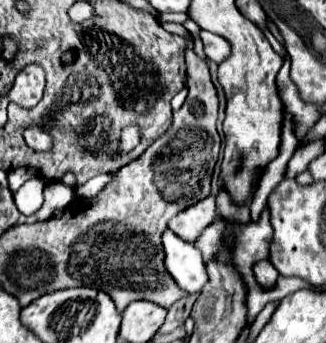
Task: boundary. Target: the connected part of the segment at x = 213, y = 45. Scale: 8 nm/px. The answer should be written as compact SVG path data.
M201 31L199 35L201 35L201 41L205 45L205 53L207 53L207 57L211 61L221 63L221 61L225 61L229 57L231 45L229 45L227 39L223 39L221 35L215 35L211 31Z

